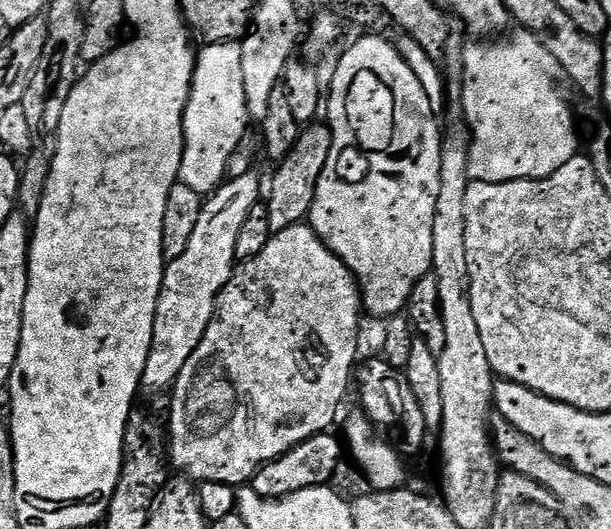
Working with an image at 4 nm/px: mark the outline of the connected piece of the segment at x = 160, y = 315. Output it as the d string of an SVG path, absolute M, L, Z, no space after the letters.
M253 170L219 184L213 195L203 203L200 222L196 222L196 231L192 233L184 254L167 263L156 302L152 350L142 375L143 389L166 388L169 384L171 387L177 381L180 370L184 370L184 362L192 358L192 350L200 346L200 338L204 338L204 330L208 330L208 322L212 322L218 295L234 273L236 238L248 214L252 214L252 206L259 204L264 192L263 181L262 184L258 181L257 174Z

